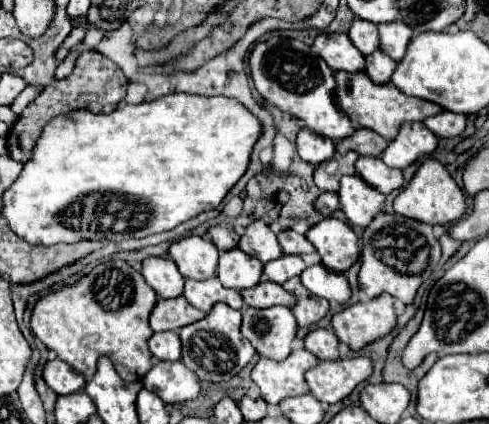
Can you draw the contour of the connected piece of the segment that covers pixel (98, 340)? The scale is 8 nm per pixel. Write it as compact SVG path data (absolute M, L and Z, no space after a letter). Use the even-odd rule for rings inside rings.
M107 261L99 263L91 273L79 277L75 285L63 285L57 291L41 297L31 313L31 331L35 337L43 341L47 349L53 349L59 359L69 363L75 371L85 375L87 379L95 373L97 357L109 355L115 371L123 381L139 381L153 365L153 355L147 351L145 341L153 335L149 327L149 313L157 301L157 293L145 285L145 279L139 271L135 271L129 263L123 261ZM109 267L117 271L119 283L115 283L115 297L117 309L103 309L101 303L95 301L93 283L95 279L109 271Z

